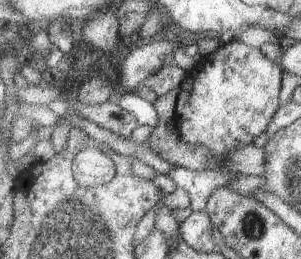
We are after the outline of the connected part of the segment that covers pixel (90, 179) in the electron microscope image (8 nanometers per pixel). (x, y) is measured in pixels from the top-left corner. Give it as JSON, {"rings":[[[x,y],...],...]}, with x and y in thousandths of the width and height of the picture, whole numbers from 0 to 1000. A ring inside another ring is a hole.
{"rings":[[[339,575],[269,579],[243,618],[252,687],[282,714],[329,722],[382,691],[389,649],[372,606]]]}

